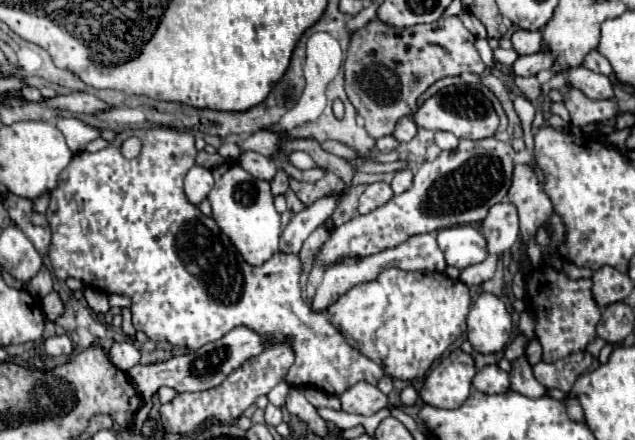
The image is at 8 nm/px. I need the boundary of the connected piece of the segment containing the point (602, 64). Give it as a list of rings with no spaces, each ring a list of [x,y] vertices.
[[[590,51],[588,55],[586,55],[586,59],[584,59],[584,63],[582,63],[586,69],[590,69],[590,71],[594,71],[594,73],[602,73],[602,75],[606,75],[606,77],[610,77],[614,71],[612,71],[612,67],[610,67],[610,63],[608,63],[608,59],[606,57],[602,57],[598,51]]]

